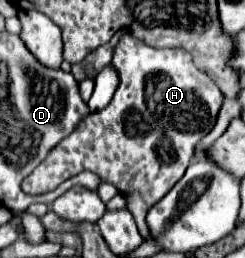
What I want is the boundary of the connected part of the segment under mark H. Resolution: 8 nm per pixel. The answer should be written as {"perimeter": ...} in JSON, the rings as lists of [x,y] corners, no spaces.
{"perimeter":[[[122,34],[114,48],[114,56],[112,56],[110,64],[116,68],[118,80],[120,80],[110,104],[104,110],[92,112],[90,116],[86,116],[80,122],[80,126],[68,138],[64,138],[46,156],[46,160],[22,182],[22,190],[26,194],[44,194],[44,192],[60,186],[64,180],[68,180],[84,170],[90,170],[90,172],[98,174],[104,182],[112,182],[122,194],[130,194],[130,196],[126,196],[128,210],[132,212],[142,238],[152,240],[152,236],[148,236],[146,212],[156,202],[160,202],[166,196],[166,192],[170,192],[172,186],[184,176],[184,172],[194,156],[196,144],[214,128],[218,110],[224,102],[224,96],[222,96],[220,88],[204,72],[200,72],[194,66],[192,56],[188,52],[184,52],[182,48],[152,48],[146,42],[142,42],[130,34]]]}

